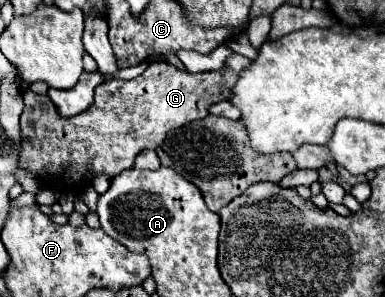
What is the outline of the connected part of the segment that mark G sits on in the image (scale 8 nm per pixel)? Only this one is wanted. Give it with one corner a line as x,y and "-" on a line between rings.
232,54
222,70
198,74
190,74
168,62
150,62
144,74
134,80
100,84
94,92
94,104
72,118
60,118
48,96
26,90
24,112
20,116
20,166
34,172
44,184
64,182
84,188
96,174
114,178
122,170
134,166
138,152
146,148
156,150
172,128
182,128
192,120
200,120
210,114
208,108
212,104
230,100
240,72
248,66
250,60
242,54

